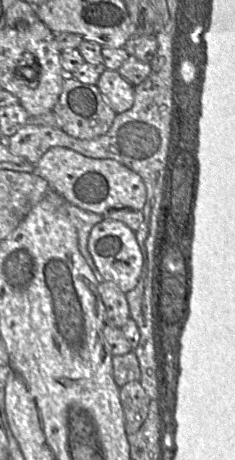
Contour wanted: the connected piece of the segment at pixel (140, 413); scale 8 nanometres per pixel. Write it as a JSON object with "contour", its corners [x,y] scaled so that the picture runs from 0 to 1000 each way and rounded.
{"contour":[[[553,828],[511,841],[506,863],[528,898],[540,948],[579,941],[626,909],[638,863],[591,828]]]}

